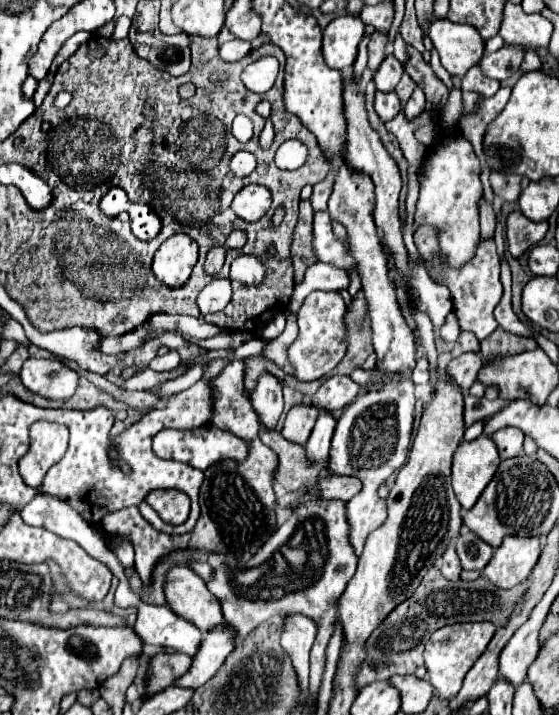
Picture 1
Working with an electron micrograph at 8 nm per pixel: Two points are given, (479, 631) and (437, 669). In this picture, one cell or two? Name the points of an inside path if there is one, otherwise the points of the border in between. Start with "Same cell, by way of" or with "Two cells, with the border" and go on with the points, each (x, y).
Same cell, by way of (453, 645)

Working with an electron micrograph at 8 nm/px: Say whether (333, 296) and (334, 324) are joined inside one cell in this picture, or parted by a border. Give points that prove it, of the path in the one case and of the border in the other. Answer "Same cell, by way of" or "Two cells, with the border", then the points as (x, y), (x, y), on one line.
Same cell, by way of (336, 310)

